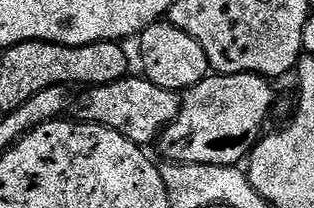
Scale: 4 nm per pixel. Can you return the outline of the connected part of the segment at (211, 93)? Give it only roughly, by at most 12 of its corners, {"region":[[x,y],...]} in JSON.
{"region":[[208,74],[159,134],[168,163],[239,167],[275,91]]}

